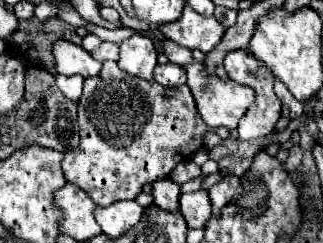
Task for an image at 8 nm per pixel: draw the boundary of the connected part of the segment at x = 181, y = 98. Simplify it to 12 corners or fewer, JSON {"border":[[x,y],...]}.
{"border":[[116,62],[58,74],[78,102],[64,176],[98,206],[134,200],[202,146],[186,84]]}

